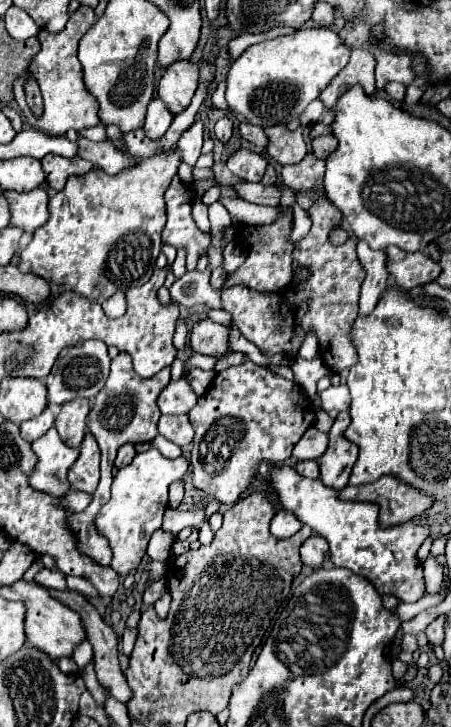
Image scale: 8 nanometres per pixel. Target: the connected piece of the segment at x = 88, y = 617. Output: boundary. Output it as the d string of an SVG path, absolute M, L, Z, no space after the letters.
M50 591L52 593L52 597L56 597L56 599L60 599L64 605L68 605L70 609L74 609L78 615L80 615L80 619L82 619L82 623L84 623L84 627L86 627L86 633L88 633L88 641L92 643L92 647L94 647L94 669L96 669L96 677L98 677L98 681L100 681L100 685L108 691L108 695L110 697L114 697L116 701L120 701L120 703L128 703L130 699L132 699L132 689L128 687L128 683L126 683L126 677L124 677L124 673L122 673L122 669L120 669L120 663L118 663L118 637L116 637L116 633L114 633L114 629L108 625L108 623L104 623L102 621L102 617L98 615L98 611L80 595L80 593L76 593L76 591Z

